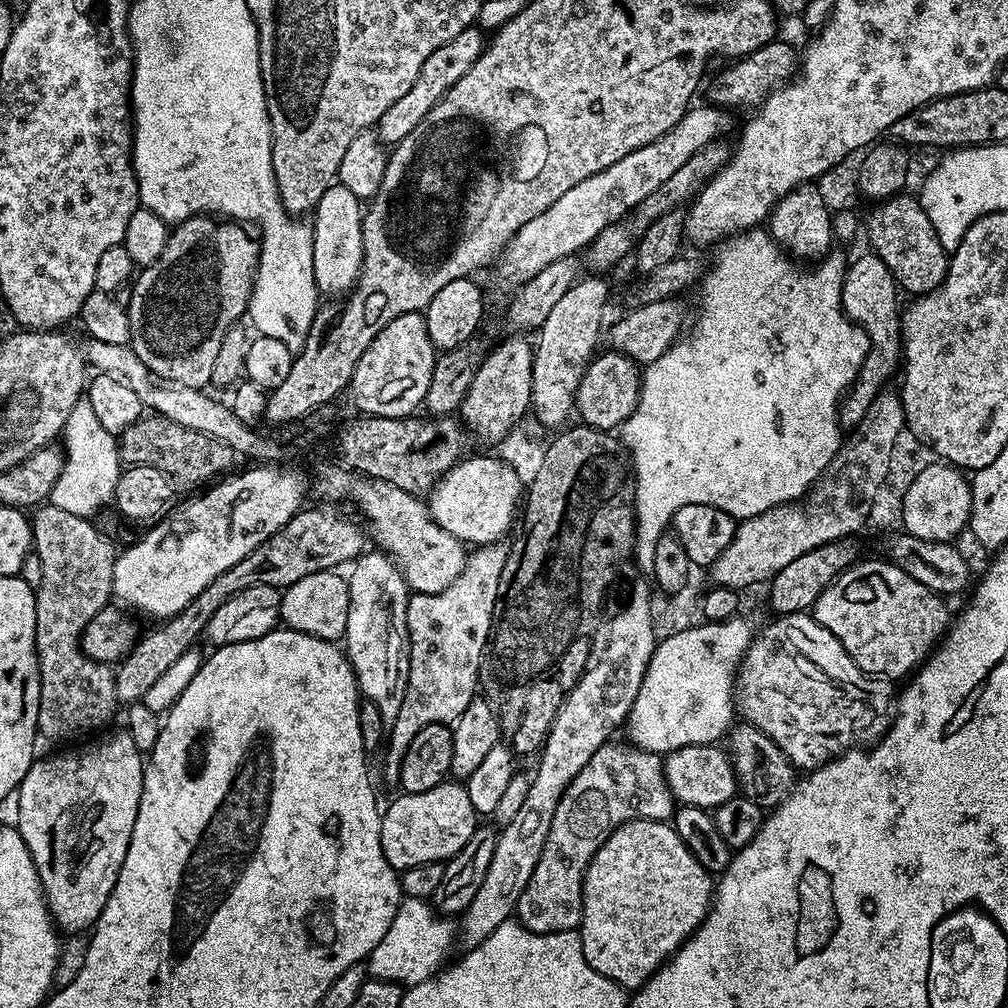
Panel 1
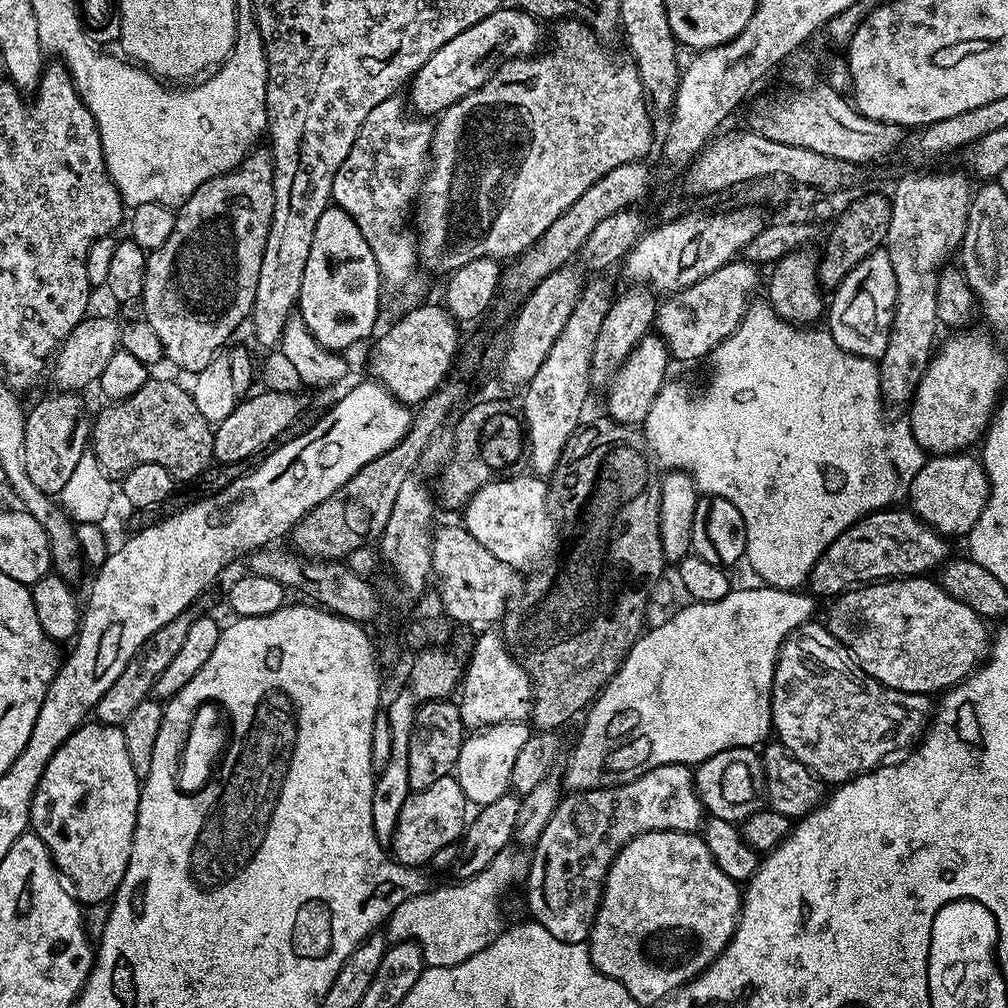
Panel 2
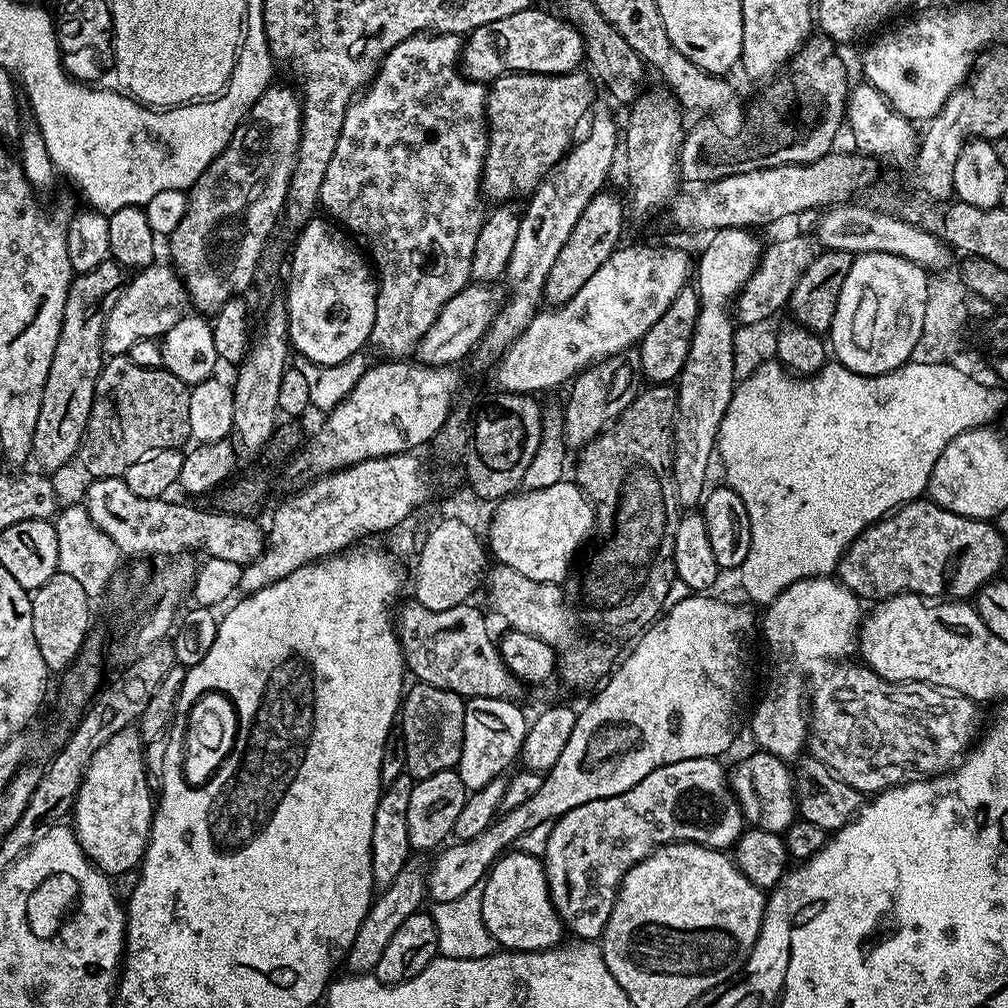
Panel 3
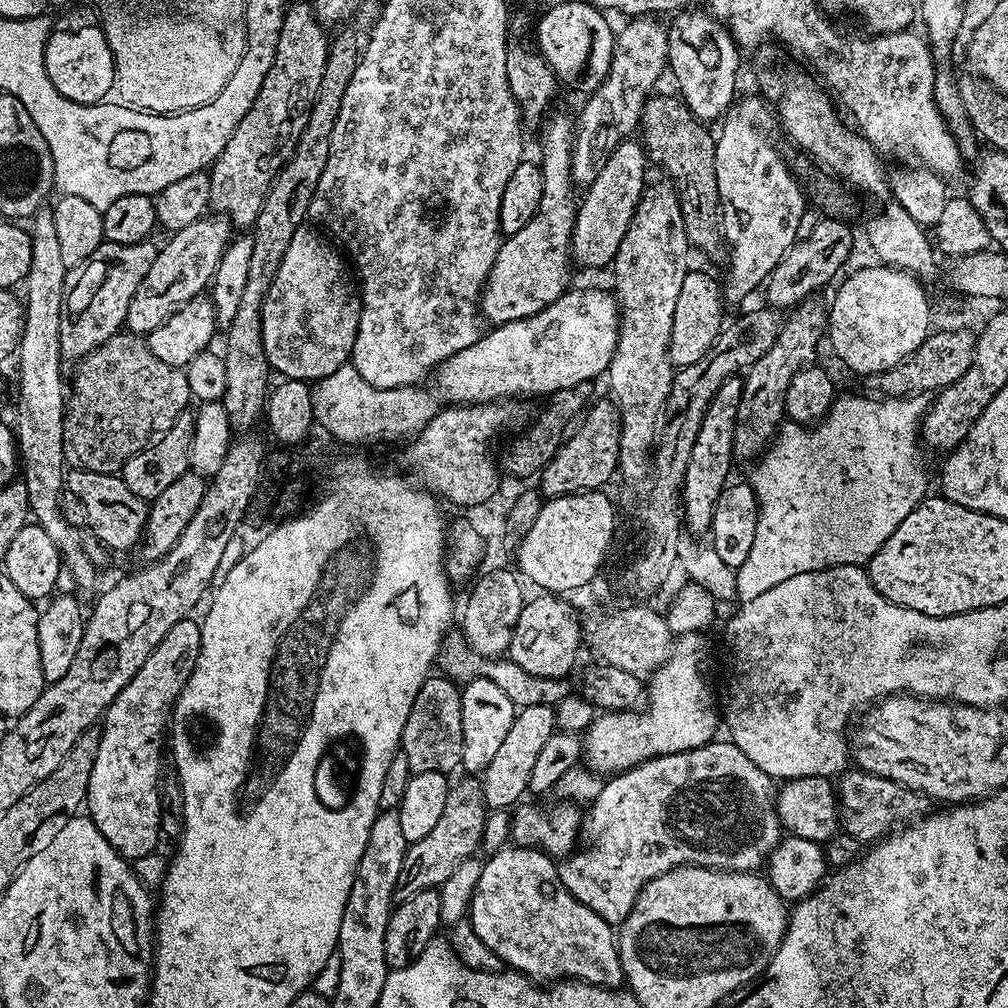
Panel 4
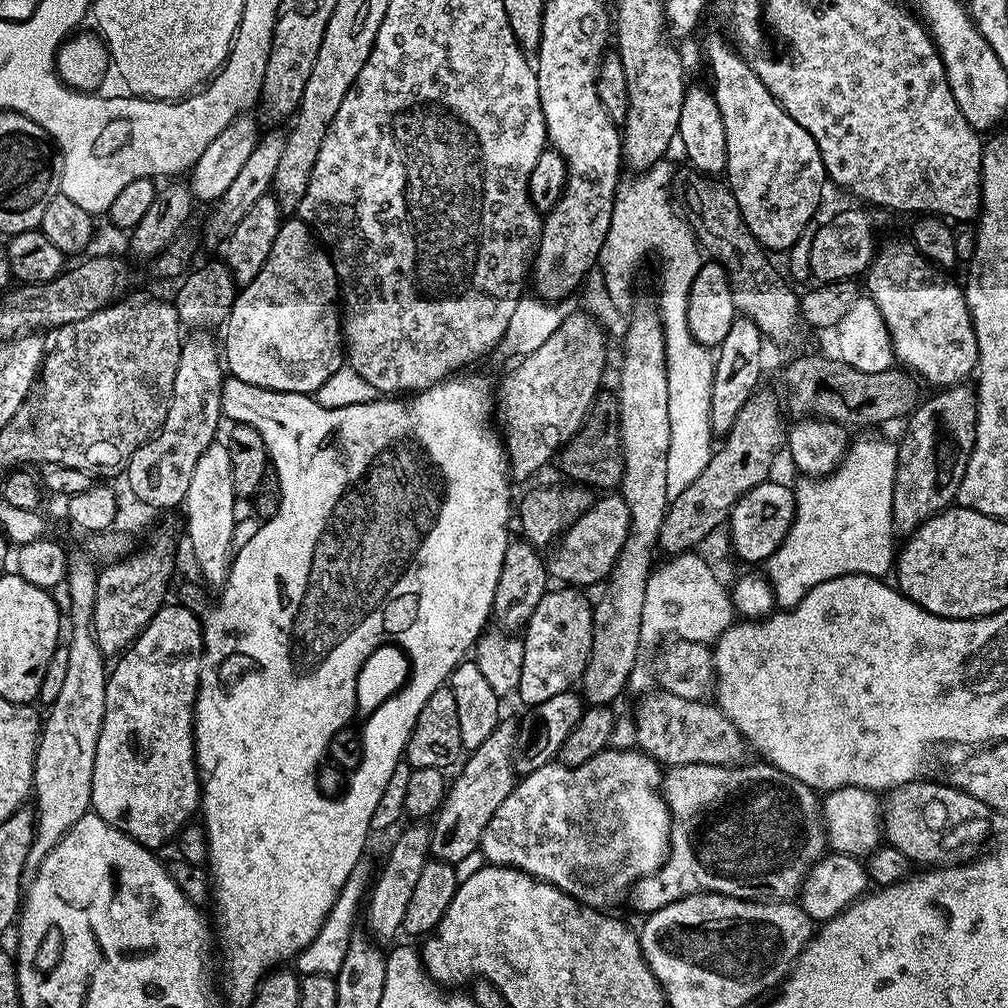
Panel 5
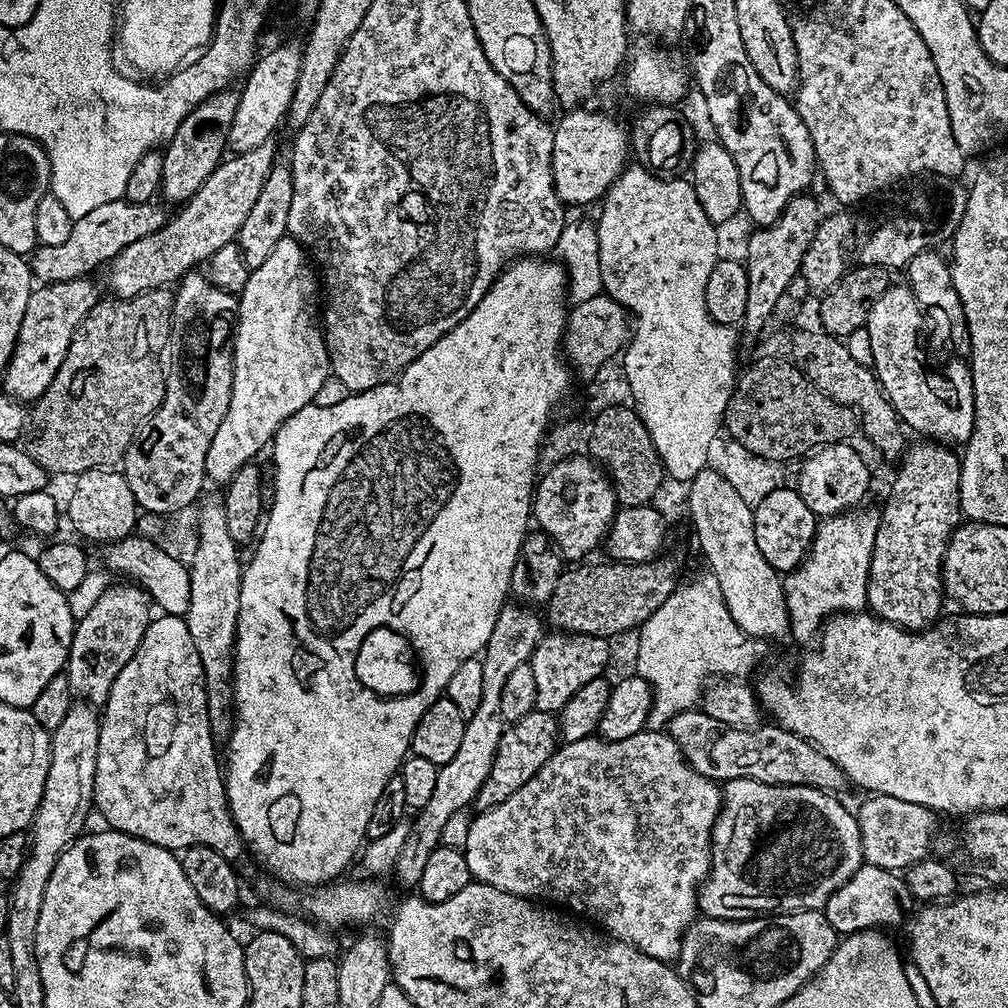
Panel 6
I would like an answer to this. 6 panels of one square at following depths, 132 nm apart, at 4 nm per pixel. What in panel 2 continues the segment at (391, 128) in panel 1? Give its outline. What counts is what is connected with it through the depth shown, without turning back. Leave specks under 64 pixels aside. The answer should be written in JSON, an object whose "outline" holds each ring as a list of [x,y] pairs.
{"outline":[[[501,6],[494,14],[474,22],[474,26],[462,30],[462,34],[434,50],[434,54],[430,54],[430,58],[426,58],[424,65],[417,70],[410,81],[411,107],[425,118],[445,112],[466,98],[466,94],[481,88],[504,61],[533,55],[541,47],[540,39],[546,36],[540,28],[543,28],[541,21],[515,6]]]}

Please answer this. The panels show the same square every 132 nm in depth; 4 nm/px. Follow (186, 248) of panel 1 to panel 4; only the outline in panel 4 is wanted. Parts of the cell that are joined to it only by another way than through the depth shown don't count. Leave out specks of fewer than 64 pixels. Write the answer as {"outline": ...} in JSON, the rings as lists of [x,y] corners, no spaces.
{"outline":[[[311,3],[287,5],[274,66],[270,66],[270,74],[262,81],[254,106],[238,122],[230,142],[226,142],[220,157],[210,165],[211,211],[230,218],[233,229],[248,230],[255,224],[270,186],[296,149],[326,70],[330,36],[323,27]]]}

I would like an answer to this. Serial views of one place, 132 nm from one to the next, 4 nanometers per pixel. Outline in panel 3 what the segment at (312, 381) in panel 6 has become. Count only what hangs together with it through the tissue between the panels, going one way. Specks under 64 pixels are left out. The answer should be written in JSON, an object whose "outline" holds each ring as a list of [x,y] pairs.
{"outline":[[[313,218],[299,229],[300,237],[292,248],[292,269],[286,272],[288,296],[283,297],[283,302],[288,307],[288,342],[291,351],[296,356],[305,356],[311,364],[334,366],[357,355],[361,351],[360,347],[368,344],[376,317],[378,280],[365,253],[352,245],[353,237],[337,227],[331,219],[320,219]]]}

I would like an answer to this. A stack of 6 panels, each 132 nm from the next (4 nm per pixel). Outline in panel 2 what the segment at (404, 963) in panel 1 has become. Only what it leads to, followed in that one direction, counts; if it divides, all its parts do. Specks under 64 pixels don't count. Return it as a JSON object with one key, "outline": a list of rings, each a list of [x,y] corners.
{"outline":[[[509,846],[494,856],[486,870],[479,871],[474,878],[454,882],[452,886],[436,886],[429,888],[414,898],[404,899],[400,902],[394,914],[386,921],[386,934],[396,943],[398,941],[415,941],[423,952],[425,965],[432,968],[445,968],[457,965],[468,957],[473,957],[479,950],[484,950],[498,935],[500,935],[504,922],[502,922],[502,910],[500,898],[505,894],[508,884],[512,883],[516,876],[527,875],[531,864],[531,855],[516,846]]]}

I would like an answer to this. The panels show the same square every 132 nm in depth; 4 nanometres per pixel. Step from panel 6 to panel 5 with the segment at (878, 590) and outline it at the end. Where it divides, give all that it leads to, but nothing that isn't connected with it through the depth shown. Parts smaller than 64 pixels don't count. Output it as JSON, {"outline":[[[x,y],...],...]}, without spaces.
{"outline":[[[967,383],[957,384],[932,394],[916,405],[915,412],[907,417],[908,429],[898,440],[896,450],[896,481],[894,482],[894,506],[892,523],[897,533],[911,534],[932,516],[945,508],[953,507],[966,462],[976,441],[976,389]]]}

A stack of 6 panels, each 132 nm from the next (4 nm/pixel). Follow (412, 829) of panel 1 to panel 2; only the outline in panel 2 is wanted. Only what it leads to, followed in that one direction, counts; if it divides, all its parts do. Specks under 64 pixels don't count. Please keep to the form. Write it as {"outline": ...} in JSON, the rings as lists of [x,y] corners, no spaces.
{"outline":[[[455,775],[438,778],[434,786],[426,786],[426,790],[409,794],[406,806],[402,806],[402,814],[398,814],[398,826],[390,845],[396,863],[405,868],[427,865],[434,854],[442,850],[442,846],[455,844],[463,837],[468,811],[470,812],[468,799],[464,797],[462,786]]]}

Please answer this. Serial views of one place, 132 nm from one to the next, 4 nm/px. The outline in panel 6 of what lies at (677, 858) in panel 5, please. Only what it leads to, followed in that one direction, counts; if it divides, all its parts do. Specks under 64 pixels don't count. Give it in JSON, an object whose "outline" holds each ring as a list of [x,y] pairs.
{"outline":[[[750,778],[723,781],[720,813],[712,827],[712,866],[708,870],[707,880],[698,889],[699,911],[710,920],[747,920],[753,914],[814,912],[823,909],[830,894],[834,894],[834,890],[838,890],[838,886],[842,886],[842,882],[849,880],[859,870],[864,858],[855,815],[851,811],[848,813],[836,799],[835,795],[810,786],[786,786],[785,784],[758,782]]]}

